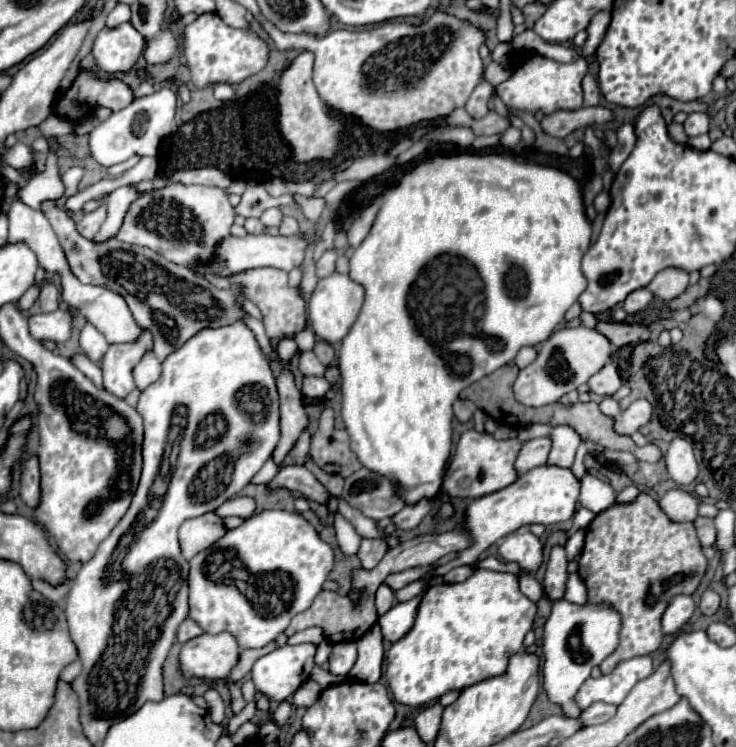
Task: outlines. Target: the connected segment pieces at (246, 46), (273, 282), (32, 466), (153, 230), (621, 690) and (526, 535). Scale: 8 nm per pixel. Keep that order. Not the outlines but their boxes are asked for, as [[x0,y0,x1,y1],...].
[[184,14,268,88],[232,268,306,338],[20,458,42,508],[116,182,234,266],[576,656,652,708],[498,532,544,572]]

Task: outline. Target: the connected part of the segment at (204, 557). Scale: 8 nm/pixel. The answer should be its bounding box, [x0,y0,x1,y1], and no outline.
[188,510,334,648]

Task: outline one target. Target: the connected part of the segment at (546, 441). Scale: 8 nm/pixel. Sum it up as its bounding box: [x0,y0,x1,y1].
[514,438,550,476]

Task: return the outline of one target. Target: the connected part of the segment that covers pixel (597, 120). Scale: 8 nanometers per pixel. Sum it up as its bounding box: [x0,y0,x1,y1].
[542,106,614,138]

